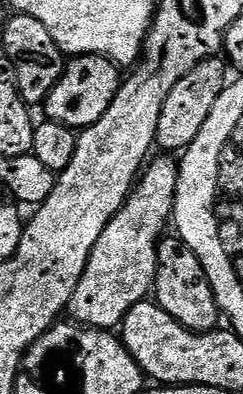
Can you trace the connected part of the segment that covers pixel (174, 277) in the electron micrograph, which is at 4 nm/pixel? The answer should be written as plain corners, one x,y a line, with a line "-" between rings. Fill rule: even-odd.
177,235
164,236
159,242
159,266
153,297
165,312
173,315
173,319
187,329
206,333
220,324
219,304
213,295
213,287
209,287
209,279
205,279
201,259
197,259
197,255
193,255
193,251
189,251
189,247

